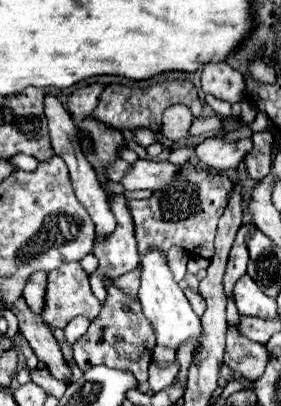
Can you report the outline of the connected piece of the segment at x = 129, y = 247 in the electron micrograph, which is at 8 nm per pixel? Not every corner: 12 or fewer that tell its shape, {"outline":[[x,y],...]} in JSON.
{"outline":[[110,195],[116,231],[92,253],[100,267],[90,275],[103,303],[104,277],[116,279],[138,267],[134,221],[122,195]]}

